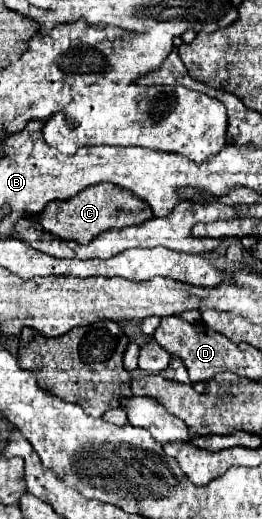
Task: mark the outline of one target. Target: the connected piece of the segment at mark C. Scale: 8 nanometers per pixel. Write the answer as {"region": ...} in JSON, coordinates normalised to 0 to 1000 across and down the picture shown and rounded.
{"region":[[[374,353],[374,356],[344,356],[344,360],[313,364],[313,372],[298,372],[275,383],[191,387],[168,399],[168,407],[153,407],[145,414],[130,414],[115,422],[145,426],[145,434],[160,434],[160,441],[176,441],[176,449],[191,449],[206,457],[237,457],[237,461],[321,472],[412,441],[519,434],[573,418],[580,418],[573,399],[557,399],[557,391],[542,391],[511,372],[496,372],[466,360],[420,356],[420,353]]]}

